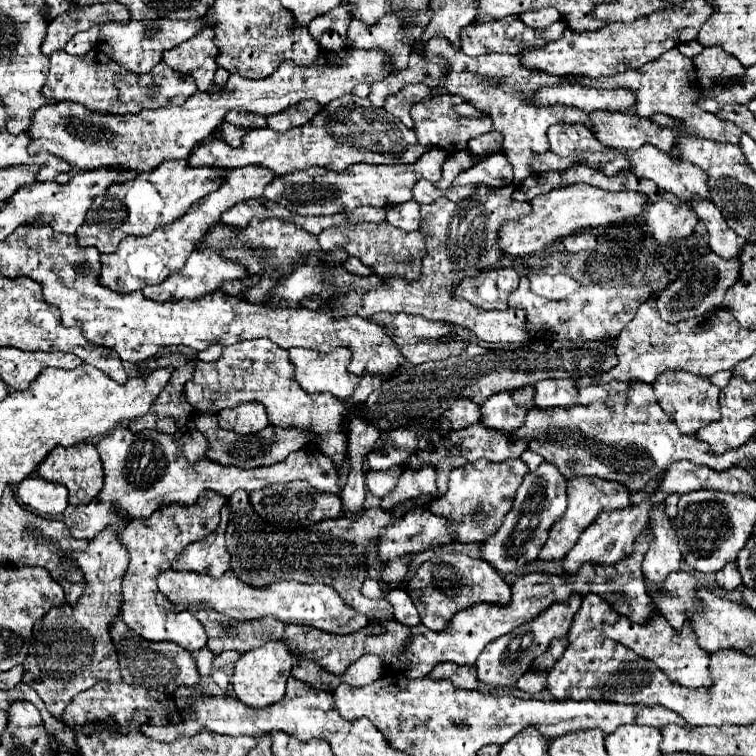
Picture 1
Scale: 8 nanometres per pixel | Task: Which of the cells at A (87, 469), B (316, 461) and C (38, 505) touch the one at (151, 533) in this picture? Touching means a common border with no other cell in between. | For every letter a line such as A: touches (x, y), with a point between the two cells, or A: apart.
A: apart
B: touches (180, 505)
C: apart

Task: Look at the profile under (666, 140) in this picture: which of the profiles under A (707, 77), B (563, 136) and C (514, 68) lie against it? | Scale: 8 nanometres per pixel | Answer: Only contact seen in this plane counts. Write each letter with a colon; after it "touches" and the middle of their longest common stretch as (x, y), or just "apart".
A: apart
B: touches (602, 142)
C: touches (591, 121)

